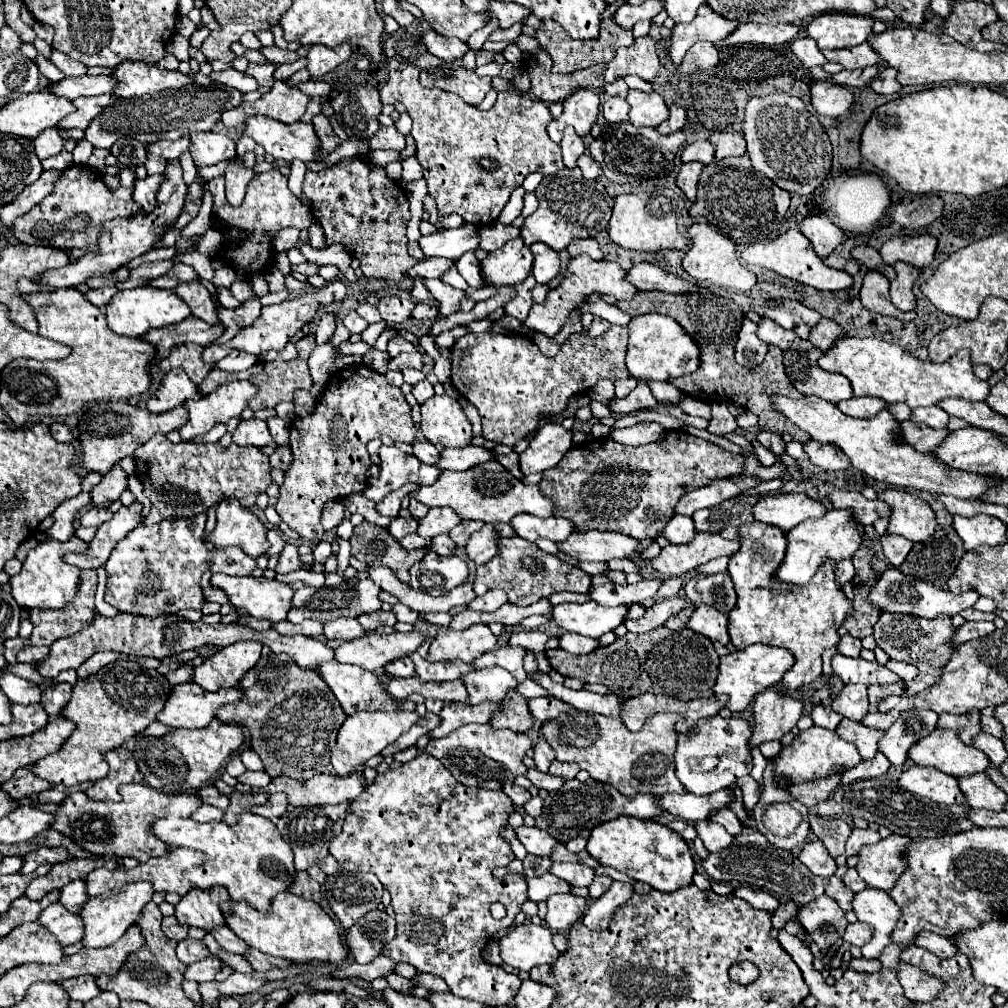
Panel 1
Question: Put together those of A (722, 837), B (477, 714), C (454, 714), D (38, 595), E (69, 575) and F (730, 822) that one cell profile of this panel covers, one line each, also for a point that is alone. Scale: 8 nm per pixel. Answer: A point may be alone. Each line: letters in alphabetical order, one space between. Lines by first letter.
A
B C
D E
F

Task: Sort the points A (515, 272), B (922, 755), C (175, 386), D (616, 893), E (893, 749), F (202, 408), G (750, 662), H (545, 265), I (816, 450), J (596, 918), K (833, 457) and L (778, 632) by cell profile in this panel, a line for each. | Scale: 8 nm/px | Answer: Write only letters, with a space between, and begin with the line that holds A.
A
B
C
D J
E
F
G
H
I K
L

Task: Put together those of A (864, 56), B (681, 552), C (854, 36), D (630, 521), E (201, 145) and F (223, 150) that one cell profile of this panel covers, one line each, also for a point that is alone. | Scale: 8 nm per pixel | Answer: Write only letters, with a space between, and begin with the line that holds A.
A
B
C
D
E F

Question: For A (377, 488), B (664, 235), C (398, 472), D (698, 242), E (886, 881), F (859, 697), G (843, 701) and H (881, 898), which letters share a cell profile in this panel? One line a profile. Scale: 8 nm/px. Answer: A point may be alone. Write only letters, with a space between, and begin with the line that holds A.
A C
B
D
E
F G
H

